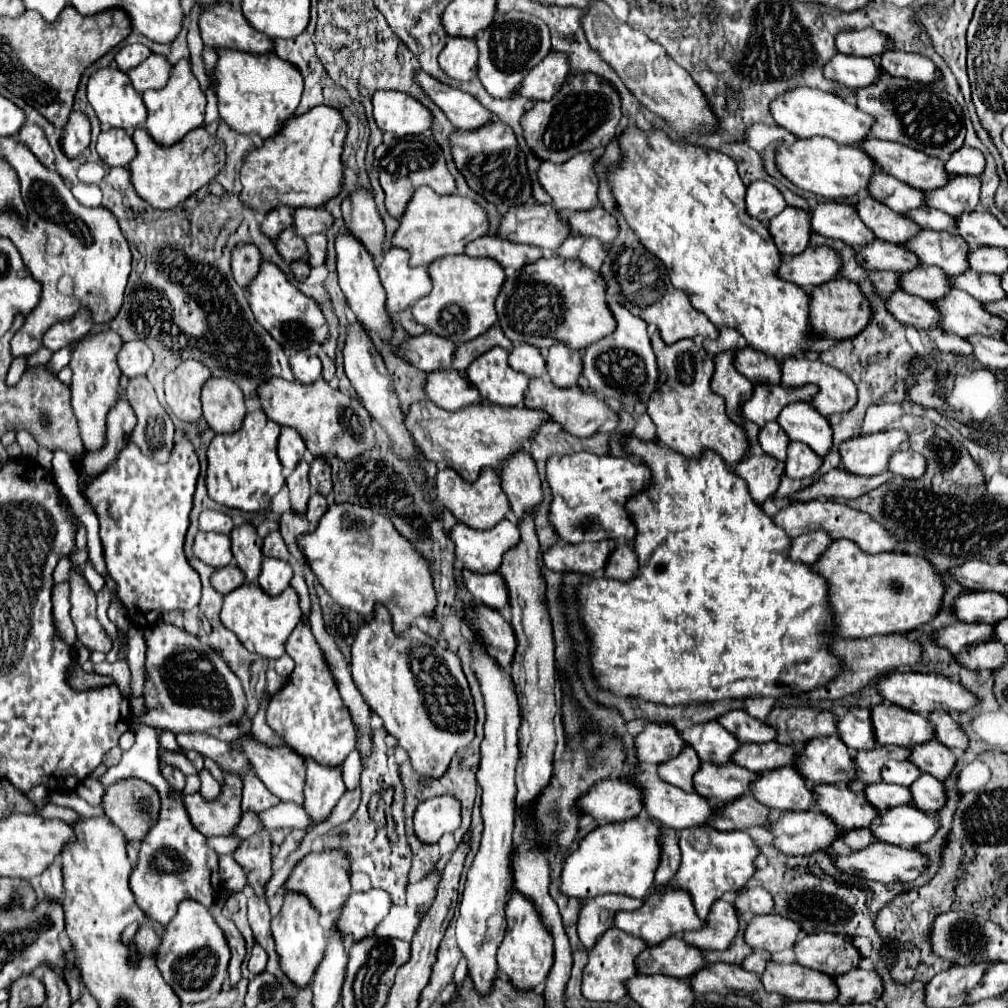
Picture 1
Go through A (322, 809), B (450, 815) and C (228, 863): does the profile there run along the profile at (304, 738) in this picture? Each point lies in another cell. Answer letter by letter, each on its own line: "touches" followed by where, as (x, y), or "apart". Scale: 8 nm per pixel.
A: touches (321, 763)
B: apart
C: apart

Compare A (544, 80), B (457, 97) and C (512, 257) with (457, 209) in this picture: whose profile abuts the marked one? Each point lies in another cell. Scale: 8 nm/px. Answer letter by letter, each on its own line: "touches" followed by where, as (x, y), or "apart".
A: apart
B: apart
C: touches (472, 240)

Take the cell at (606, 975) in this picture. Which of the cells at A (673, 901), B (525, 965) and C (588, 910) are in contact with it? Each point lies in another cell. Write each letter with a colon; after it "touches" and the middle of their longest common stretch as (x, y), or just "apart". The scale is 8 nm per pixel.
A: touches (630, 934)
B: apart
C: touches (600, 936)

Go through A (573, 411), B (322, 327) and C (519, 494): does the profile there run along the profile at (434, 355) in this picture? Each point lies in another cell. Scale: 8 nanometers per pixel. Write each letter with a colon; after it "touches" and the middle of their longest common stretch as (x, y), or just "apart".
A: apart
B: apart
C: apart

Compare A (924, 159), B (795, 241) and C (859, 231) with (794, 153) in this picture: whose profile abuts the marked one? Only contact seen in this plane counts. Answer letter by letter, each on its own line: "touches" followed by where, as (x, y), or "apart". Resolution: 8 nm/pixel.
A: touches (870, 157)
B: apart
C: touches (834, 200)

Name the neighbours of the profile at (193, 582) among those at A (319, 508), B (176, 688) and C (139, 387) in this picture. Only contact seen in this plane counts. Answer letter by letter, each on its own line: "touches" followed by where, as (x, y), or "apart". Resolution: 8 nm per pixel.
A: apart
B: touches (152, 624)
C: touches (152, 456)

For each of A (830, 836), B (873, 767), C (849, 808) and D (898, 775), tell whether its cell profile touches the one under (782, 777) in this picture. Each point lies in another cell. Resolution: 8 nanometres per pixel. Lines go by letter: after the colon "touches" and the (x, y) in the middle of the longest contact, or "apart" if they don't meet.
A: touches (795, 810)
B: apart
C: touches (816, 796)
D: apart

